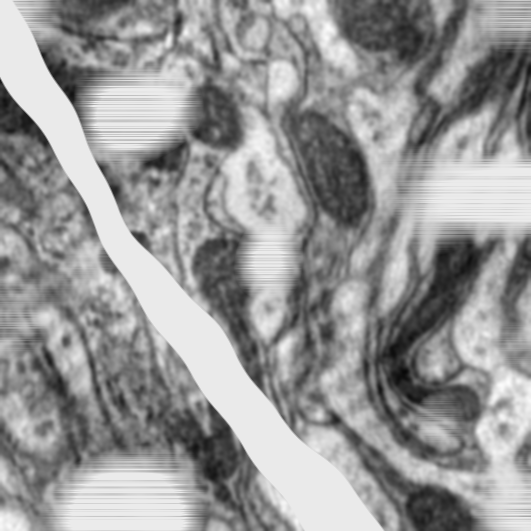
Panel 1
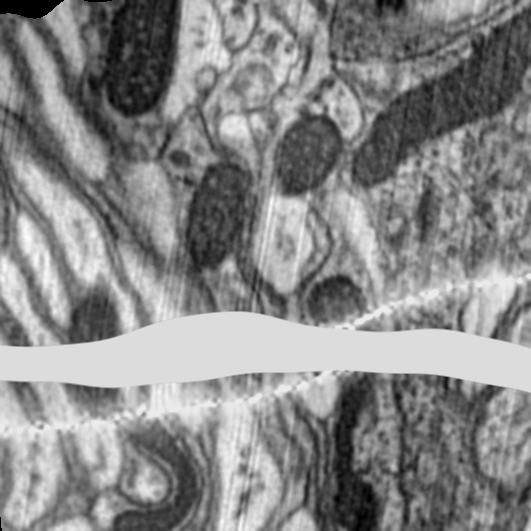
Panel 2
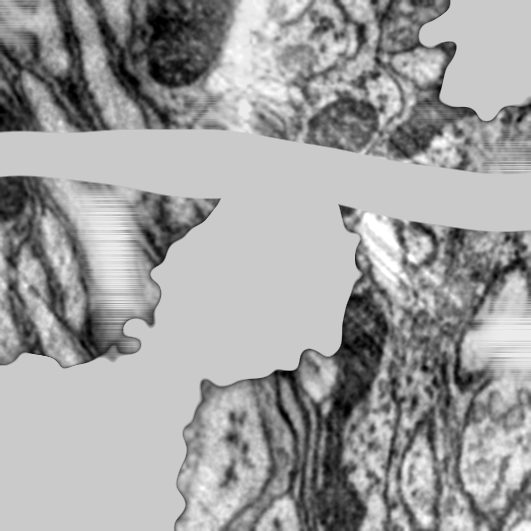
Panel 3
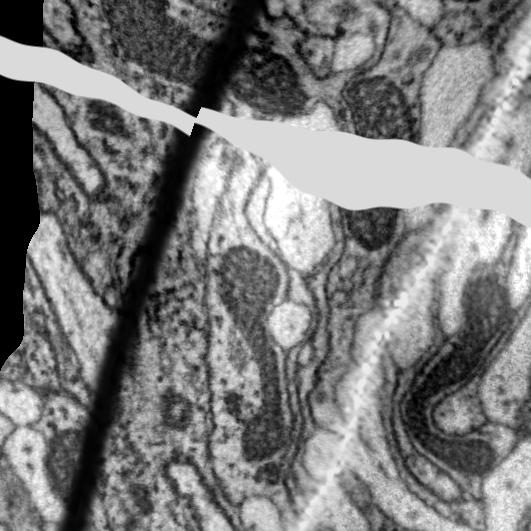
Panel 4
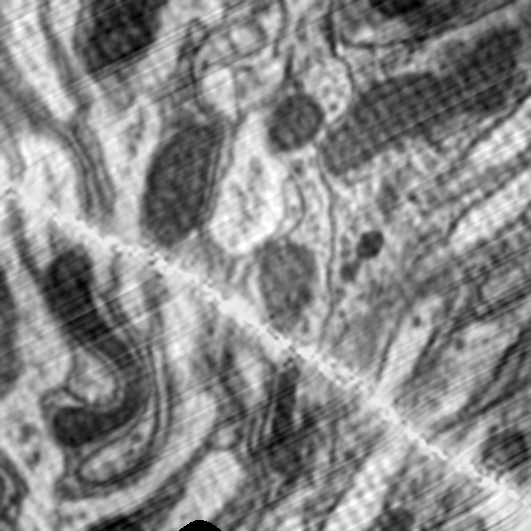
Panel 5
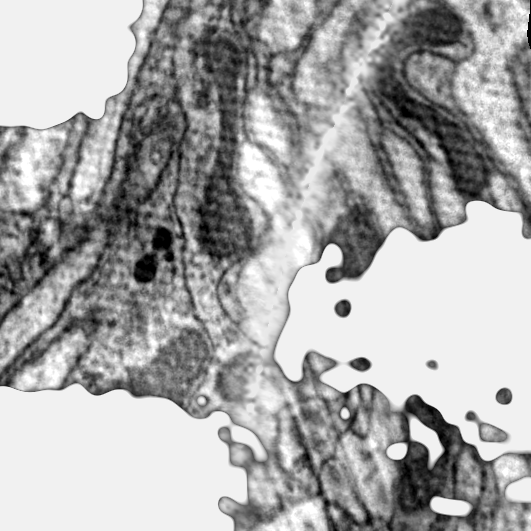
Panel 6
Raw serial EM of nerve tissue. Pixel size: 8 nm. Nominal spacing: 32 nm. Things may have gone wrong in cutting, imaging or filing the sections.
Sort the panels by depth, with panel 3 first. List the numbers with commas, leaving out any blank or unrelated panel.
3, 2, 4, 1, 5, 6

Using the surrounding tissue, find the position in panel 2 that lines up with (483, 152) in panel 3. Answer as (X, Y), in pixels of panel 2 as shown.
(448, 179)

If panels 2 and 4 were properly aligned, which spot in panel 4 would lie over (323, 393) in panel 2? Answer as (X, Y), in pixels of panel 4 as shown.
(282, 326)

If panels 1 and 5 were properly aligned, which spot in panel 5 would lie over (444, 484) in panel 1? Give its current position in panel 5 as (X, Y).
(102, 513)

